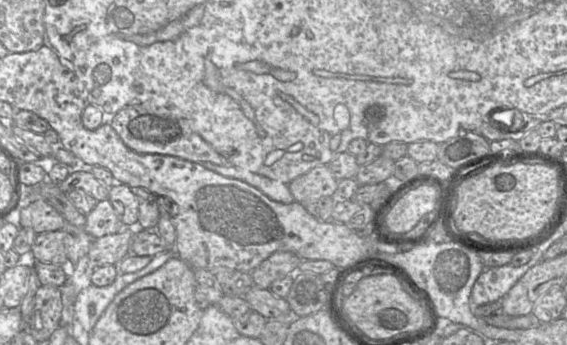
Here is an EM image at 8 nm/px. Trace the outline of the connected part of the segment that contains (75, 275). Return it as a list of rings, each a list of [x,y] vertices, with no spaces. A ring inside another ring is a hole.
[[[84,256],[75,265],[68,264],[64,267],[64,273],[66,274],[66,281],[60,287],[61,299],[62,299],[62,311],[59,326],[64,328],[70,326],[73,321],[74,315],[74,303],[77,295],[89,287],[91,284],[91,276],[95,268],[90,266],[87,256]]]

